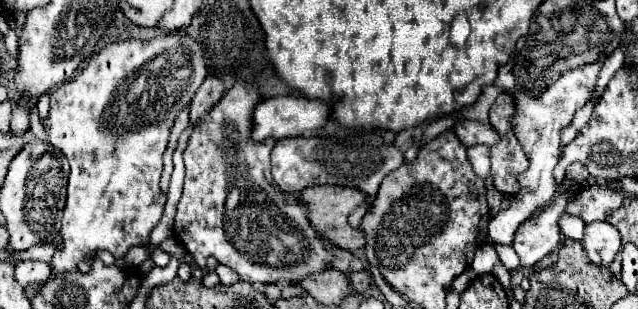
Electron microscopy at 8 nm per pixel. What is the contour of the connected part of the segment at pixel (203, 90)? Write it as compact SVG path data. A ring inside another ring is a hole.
M208 76L204 84L196 90L196 96L190 104L190 122L198 122L224 94L224 82Z

